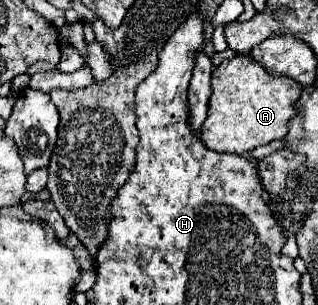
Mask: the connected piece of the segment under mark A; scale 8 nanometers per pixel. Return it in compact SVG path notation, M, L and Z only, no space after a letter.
M236 55L232 59L226 59L218 69L212 71L212 97L208 103L208 117L202 123L200 137L206 145L210 145L212 151L248 155L258 145L266 145L274 139L286 137L288 123L294 117L294 113L298 113L296 103L300 99L300 93L302 93L302 85L298 85L298 81L286 75L274 75L266 71L264 65L260 65L248 55Z

